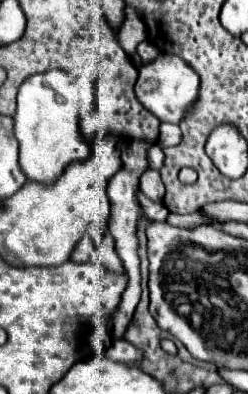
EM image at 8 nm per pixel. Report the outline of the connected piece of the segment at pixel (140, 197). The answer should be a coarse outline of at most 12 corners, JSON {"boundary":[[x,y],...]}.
{"boundary":[[140,189],[137,200],[151,221],[165,221],[165,205],[146,197]]}

